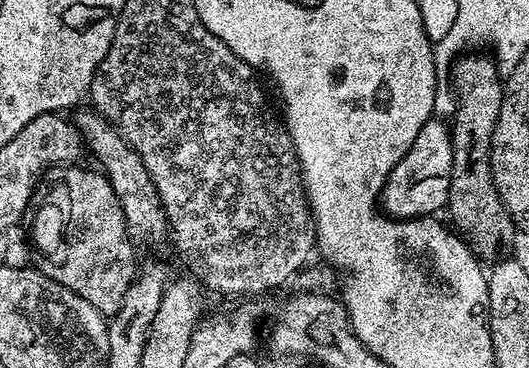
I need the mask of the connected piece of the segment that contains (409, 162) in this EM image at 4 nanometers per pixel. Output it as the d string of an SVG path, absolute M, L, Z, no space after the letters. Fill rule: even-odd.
M433 119L427 121L418 131L414 143L398 159L398 163L390 171L384 184L382 194L382 209L387 216L407 219L409 217L426 217L436 215L447 206L450 195L450 175L454 167L454 147L452 146L452 131Z

